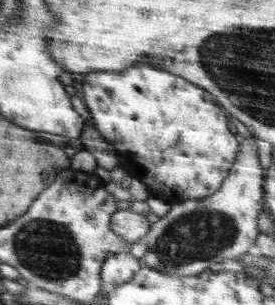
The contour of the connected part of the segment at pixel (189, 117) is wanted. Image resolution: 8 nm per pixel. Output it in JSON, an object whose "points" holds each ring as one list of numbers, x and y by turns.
{"points":[[147,64,133,66,127,72,101,70,95,76,87,72,82,89,93,126,107,143,113,145,119,161,118,167,132,178,141,180,151,192,170,205,188,199,210,197,223,185,240,147,227,126,229,116,209,92]]}

